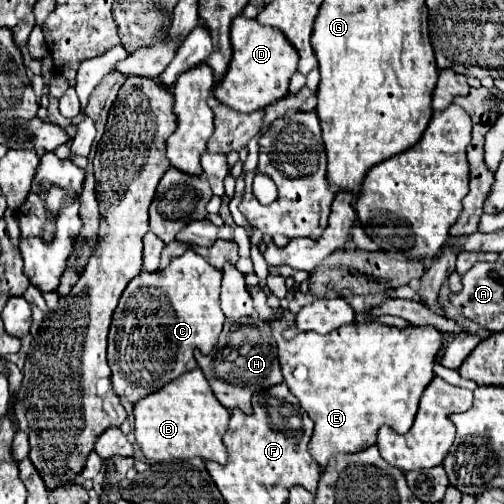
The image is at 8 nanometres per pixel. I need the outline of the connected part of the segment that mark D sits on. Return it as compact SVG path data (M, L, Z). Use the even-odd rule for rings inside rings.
M237 15L231 25L231 41L233 61L229 65L229 73L213 87L213 95L241 113L253 113L283 99L289 93L289 81L297 71L299 59L297 49L287 41L287 37L275 27L261 25L257 19Z

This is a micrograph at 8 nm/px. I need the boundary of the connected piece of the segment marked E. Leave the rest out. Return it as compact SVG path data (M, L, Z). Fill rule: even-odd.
M285 309L285 317L281 321L273 321L271 327L277 341L285 383L289 385L291 393L299 399L301 407L315 421L313 441L309 447L311 447L313 459L321 465L321 469L325 469L325 465L329 463L329 457L335 453L357 453L361 449L375 445L377 431L381 425L389 425L397 433L407 433L419 409L421 393L435 377L433 363L443 347L441 331L431 325L399 329L399 327L371 321L371 323L343 325L341 329L335 329L329 335L299 333L295 339L285 341L281 333L285 327L293 325L293 317L295 315L289 309Z

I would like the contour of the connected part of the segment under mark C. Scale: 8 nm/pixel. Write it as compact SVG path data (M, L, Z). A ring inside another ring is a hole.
M187 249L181 257L171 259L171 263L157 273L141 273L139 277L135 277L121 295L109 329L107 361L113 373L113 391L135 405L139 399L159 391L179 375L197 369L193 351L199 349L207 355L217 345L225 323L225 315L219 307L219 293L221 273L193 249Z

